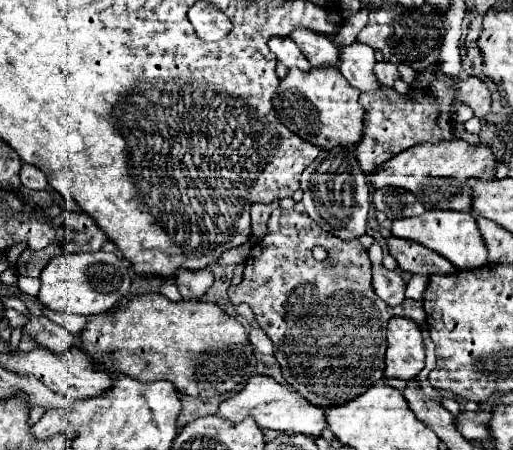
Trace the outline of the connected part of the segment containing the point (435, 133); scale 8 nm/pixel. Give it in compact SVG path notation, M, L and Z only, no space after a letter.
M430 67L426 71L420 71L416 83L408 91L408 95L398 95L394 89L388 89L388 87L372 91L370 95L362 93L360 105L366 109L366 121L364 121L364 137L356 145L356 157L358 157L358 163L364 171L364 175L370 177L370 173L376 167L380 167L384 161L392 159L394 155L398 155L404 149L410 149L420 143L440 143L440 141L452 139L454 135L450 131L450 125L452 125L452 99L454 97L458 97L462 103L472 107L474 117L484 117L490 111L490 91L484 81L480 81L478 77L468 77L468 79L458 79L458 83L454 85L454 81L450 77L446 77L438 67Z

